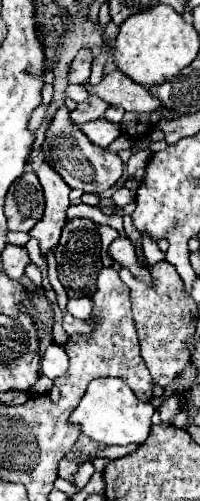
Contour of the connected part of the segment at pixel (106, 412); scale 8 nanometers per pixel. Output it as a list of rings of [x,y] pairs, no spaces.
[[[96,378],[90,382],[84,398],[70,414],[70,422],[80,426],[80,432],[104,446],[126,446],[126,444],[142,444],[152,426],[154,408],[150,402],[142,402],[134,396],[130,386],[120,378]]]

